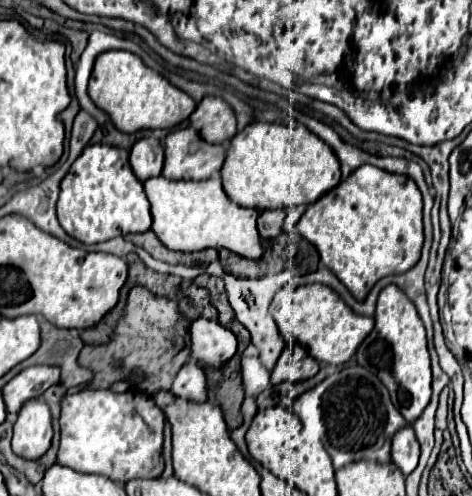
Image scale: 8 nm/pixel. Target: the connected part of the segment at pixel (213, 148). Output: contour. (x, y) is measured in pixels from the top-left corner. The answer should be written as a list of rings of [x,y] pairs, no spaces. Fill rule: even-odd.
[[[186,127],[166,137],[162,175],[166,179],[208,179],[222,169],[224,159],[222,145],[210,145],[192,127]]]

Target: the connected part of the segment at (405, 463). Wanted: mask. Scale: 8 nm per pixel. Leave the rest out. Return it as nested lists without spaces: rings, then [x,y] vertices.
[[[412,427],[400,429],[392,439],[392,463],[404,471],[404,475],[410,475],[418,465],[420,445],[416,443],[416,435],[412,435]]]

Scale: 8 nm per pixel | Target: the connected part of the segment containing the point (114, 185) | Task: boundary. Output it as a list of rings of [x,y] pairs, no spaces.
[[[88,145],[72,163],[68,175],[60,183],[60,197],[56,205],[62,229],[84,245],[114,239],[118,231],[144,233],[150,229],[152,215],[142,183],[130,169],[128,151],[110,145]]]

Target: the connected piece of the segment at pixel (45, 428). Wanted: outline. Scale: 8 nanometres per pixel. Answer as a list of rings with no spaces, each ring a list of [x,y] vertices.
[[[44,399],[24,403],[12,431],[12,451],[22,459],[40,459],[52,441],[52,417]]]

